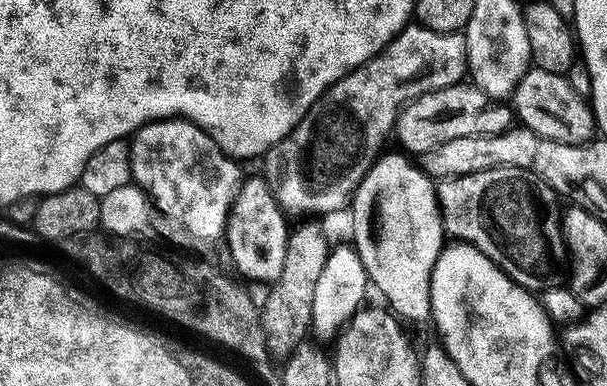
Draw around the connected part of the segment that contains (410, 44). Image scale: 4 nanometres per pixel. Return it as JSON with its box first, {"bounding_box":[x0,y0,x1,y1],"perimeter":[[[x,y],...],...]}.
{"bounding_box":[274,24,468,216],"perimeter":[[[419,24],[405,26],[398,37],[388,42],[385,50],[332,85],[280,141],[280,179],[274,182],[274,193],[280,209],[288,216],[336,214],[343,206],[345,209],[351,203],[360,181],[385,149],[384,141],[393,133],[396,116],[402,107],[418,94],[429,94],[432,90],[463,83],[467,74],[468,52],[463,33],[443,34]]]}

